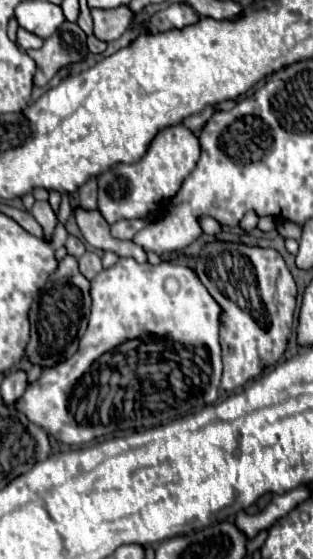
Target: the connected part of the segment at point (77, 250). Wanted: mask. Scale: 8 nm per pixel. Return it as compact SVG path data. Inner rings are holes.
M68 235L68 239L66 239L66 249L68 249L68 255L72 255L72 257L82 257L84 255L84 243L78 239L78 237L72 237L72 235Z

